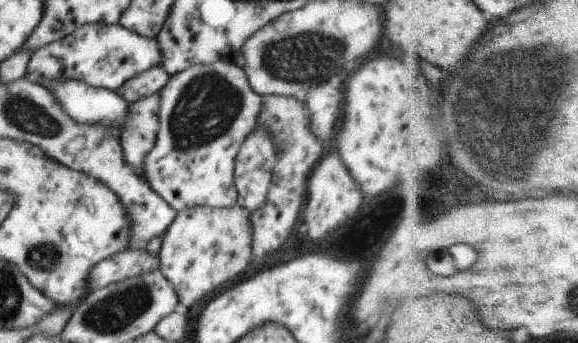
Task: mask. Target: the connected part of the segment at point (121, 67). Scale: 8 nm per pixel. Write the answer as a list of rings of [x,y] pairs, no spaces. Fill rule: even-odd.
[[[84,25],[75,28],[74,32],[59,38],[56,42],[43,46],[32,55],[27,65],[26,76],[40,84],[42,74],[46,78],[82,78],[90,86],[100,86],[116,91],[125,81],[134,78],[136,74],[146,72],[162,62],[162,50],[153,38],[144,38],[122,25]],[[78,52],[78,58],[76,58]],[[60,60],[62,72],[60,74]]]

